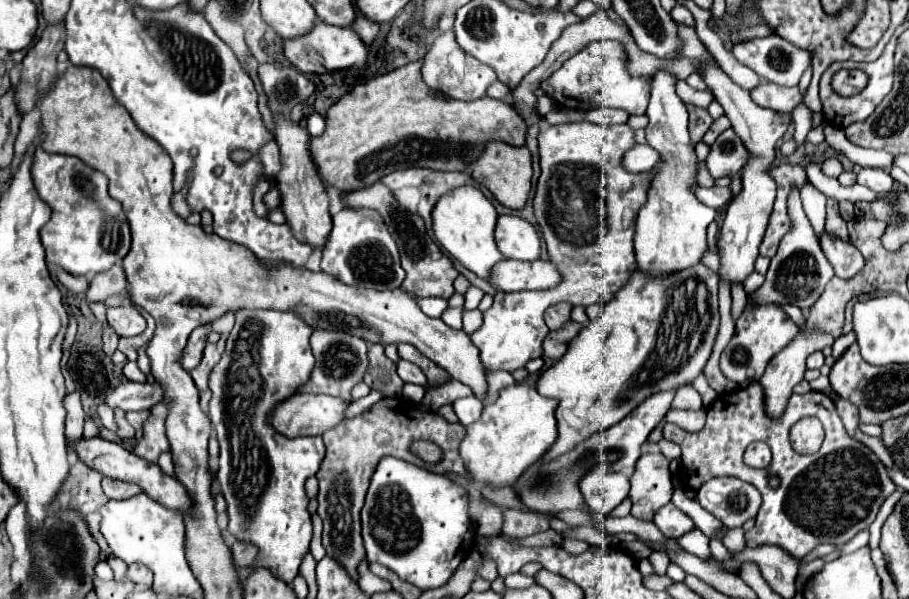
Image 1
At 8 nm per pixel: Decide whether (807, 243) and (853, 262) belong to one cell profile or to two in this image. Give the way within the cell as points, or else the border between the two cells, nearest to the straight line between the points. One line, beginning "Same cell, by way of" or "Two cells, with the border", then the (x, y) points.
Two cells, with the border (817, 236), (820, 242), (820, 247), (824, 252), (824, 255), (828, 258), (829, 264), (832, 264), (832, 267), (834, 268), (835, 276)

